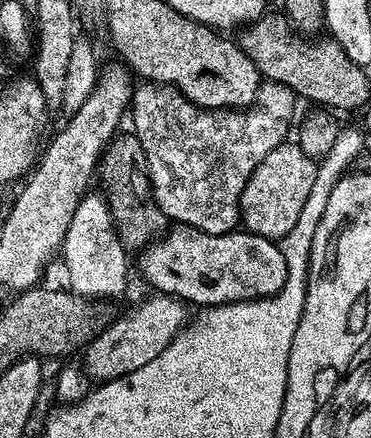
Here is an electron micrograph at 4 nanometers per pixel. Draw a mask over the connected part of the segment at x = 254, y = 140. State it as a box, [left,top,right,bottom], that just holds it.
[145,81,296,234]

